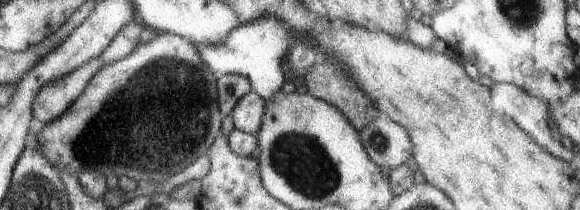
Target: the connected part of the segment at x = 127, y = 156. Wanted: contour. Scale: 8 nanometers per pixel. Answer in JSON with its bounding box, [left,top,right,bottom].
[33,32,222,183]

